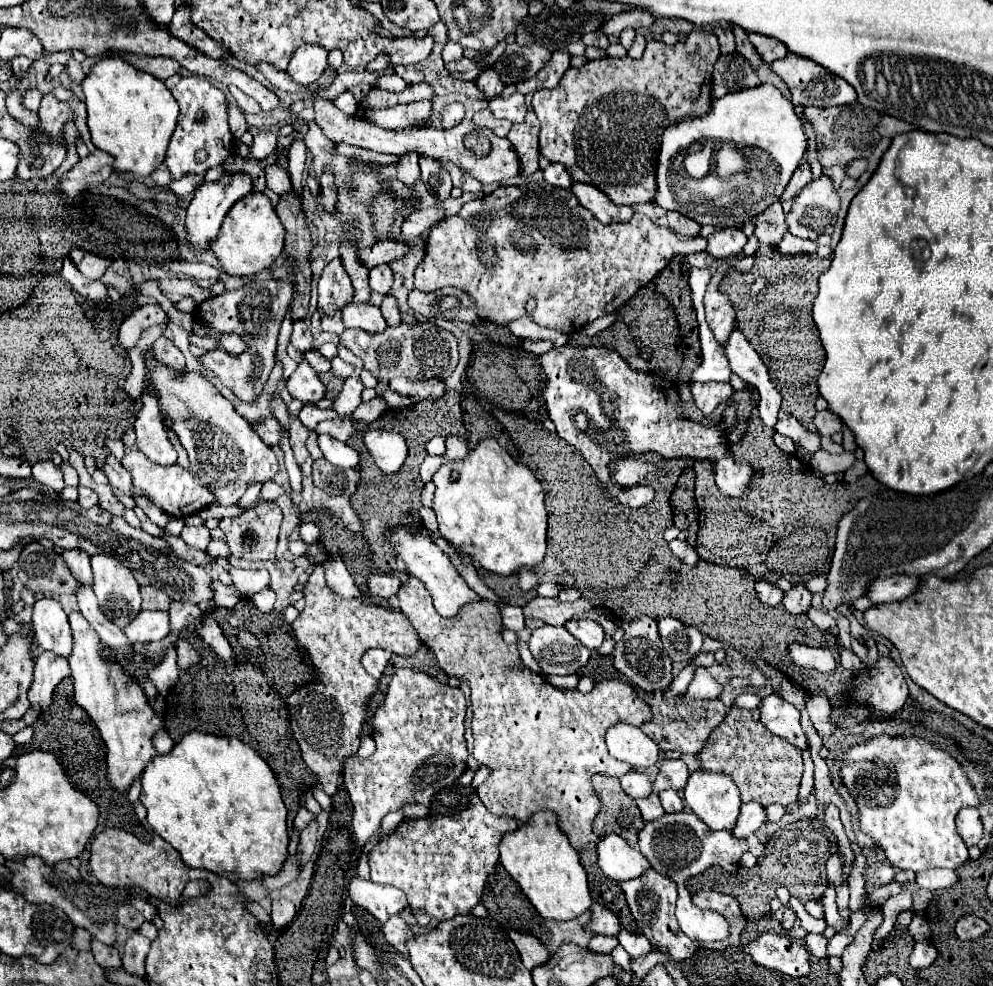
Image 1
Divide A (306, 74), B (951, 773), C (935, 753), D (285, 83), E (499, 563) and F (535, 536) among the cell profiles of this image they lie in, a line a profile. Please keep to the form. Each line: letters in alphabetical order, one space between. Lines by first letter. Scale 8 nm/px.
A
B C
D
E F

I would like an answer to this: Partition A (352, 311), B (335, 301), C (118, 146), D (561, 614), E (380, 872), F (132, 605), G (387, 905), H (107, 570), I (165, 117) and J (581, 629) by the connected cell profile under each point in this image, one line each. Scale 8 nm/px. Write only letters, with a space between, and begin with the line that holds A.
A
B
C I
D
E
F H
G
J

